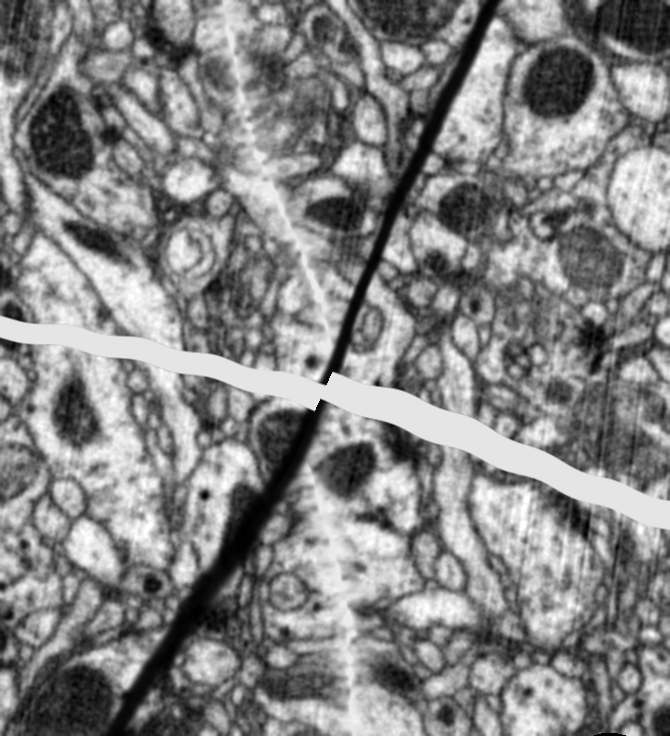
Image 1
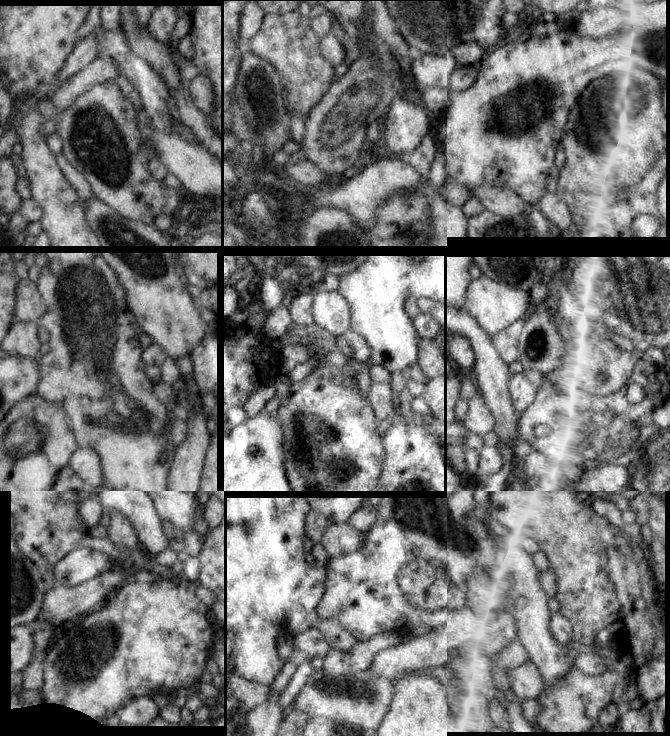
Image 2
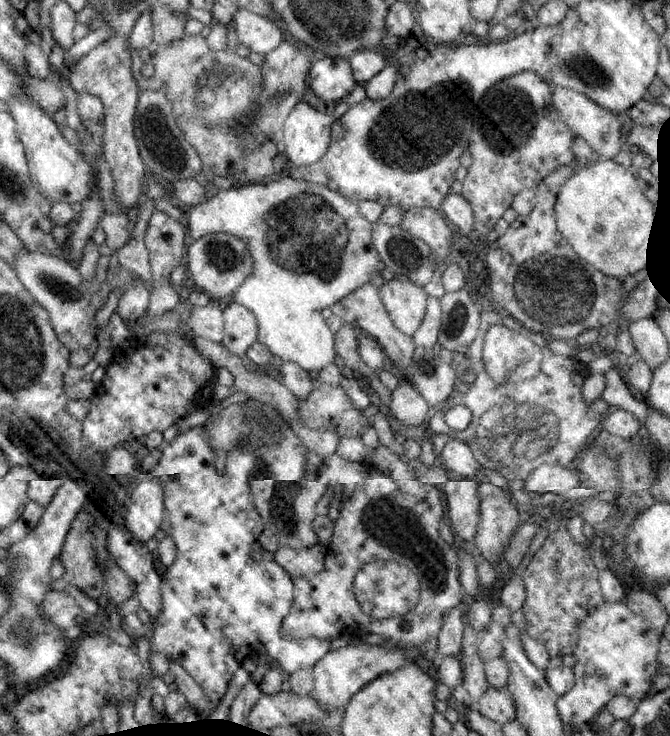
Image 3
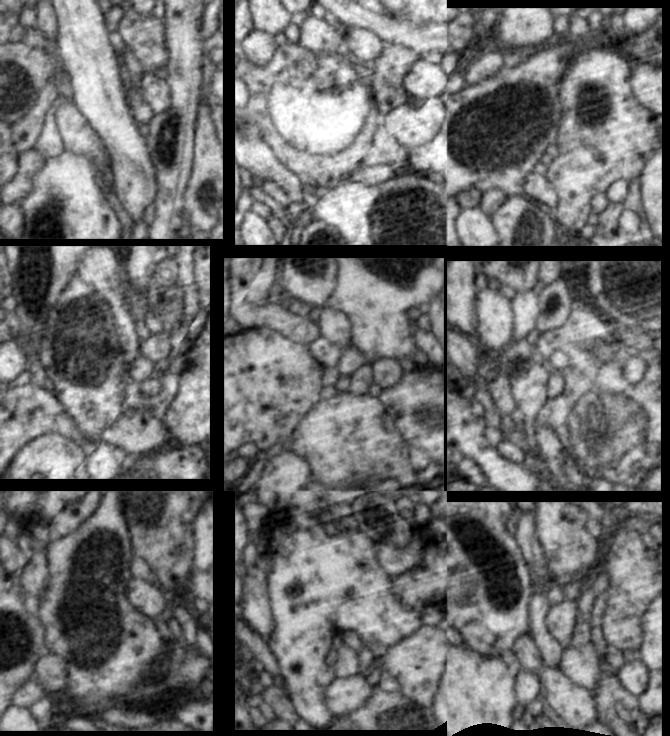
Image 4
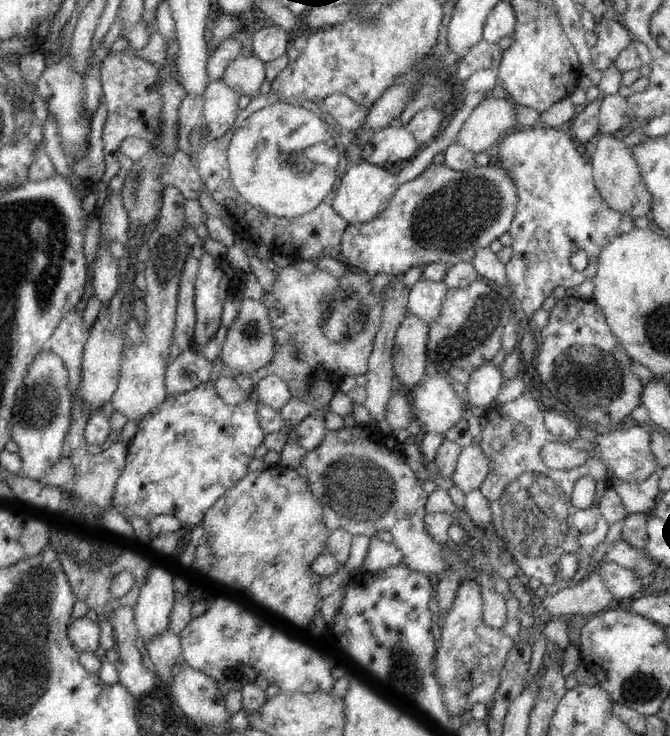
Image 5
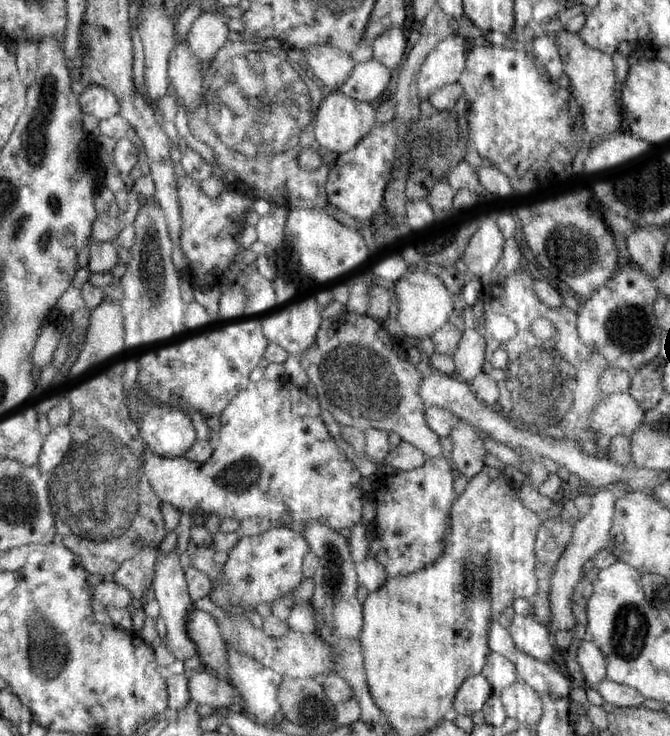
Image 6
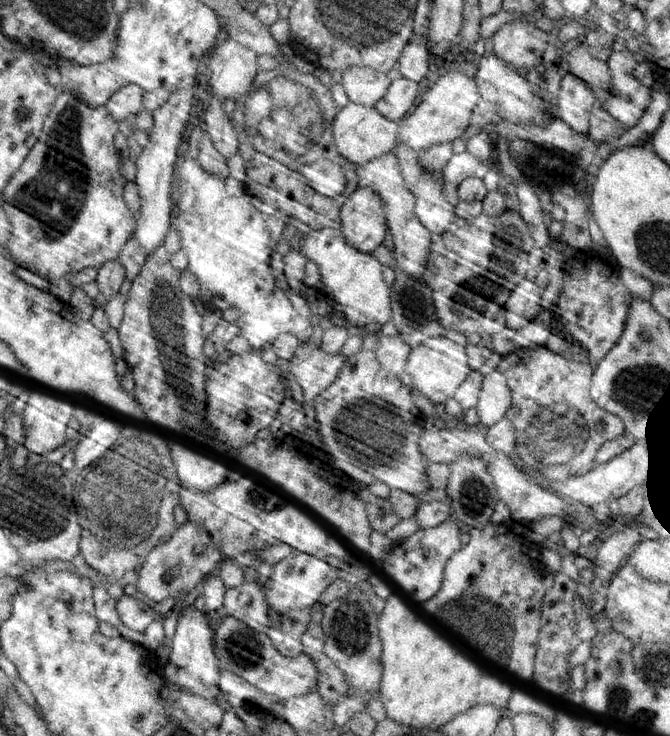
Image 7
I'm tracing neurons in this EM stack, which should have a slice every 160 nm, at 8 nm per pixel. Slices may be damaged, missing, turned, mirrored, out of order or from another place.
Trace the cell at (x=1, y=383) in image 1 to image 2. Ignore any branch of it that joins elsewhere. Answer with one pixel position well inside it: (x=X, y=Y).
(x=22, y=340)

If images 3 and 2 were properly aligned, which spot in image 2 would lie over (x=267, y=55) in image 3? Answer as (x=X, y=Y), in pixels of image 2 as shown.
(x=376, y=36)

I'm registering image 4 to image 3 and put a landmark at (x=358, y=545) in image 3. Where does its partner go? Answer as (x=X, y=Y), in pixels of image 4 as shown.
(x=446, y=528)

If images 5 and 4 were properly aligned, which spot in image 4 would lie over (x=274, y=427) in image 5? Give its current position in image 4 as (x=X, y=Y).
(x=341, y=356)

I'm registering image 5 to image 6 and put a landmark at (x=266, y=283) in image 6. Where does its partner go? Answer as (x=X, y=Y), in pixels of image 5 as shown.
(x=266, y=344)

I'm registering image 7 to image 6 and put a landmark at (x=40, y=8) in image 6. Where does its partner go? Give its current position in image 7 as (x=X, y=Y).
(x=77, y=16)

